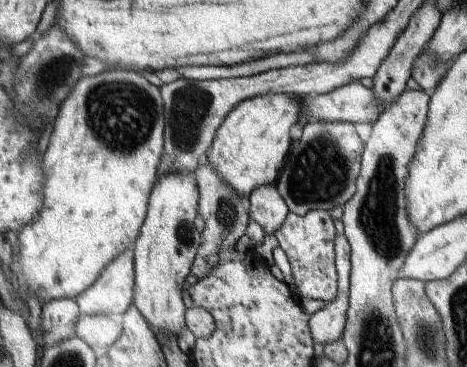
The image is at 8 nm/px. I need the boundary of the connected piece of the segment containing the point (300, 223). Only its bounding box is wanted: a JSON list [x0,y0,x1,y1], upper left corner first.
[273,210,337,302]

